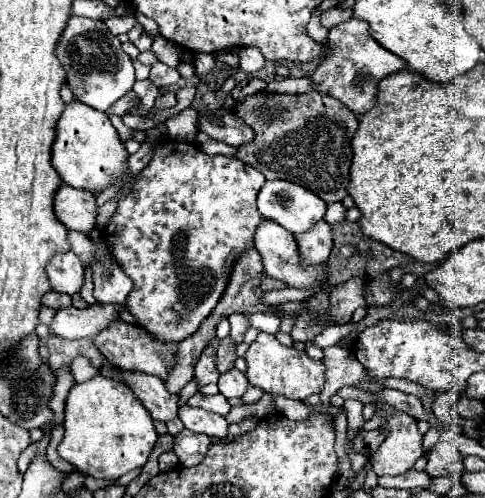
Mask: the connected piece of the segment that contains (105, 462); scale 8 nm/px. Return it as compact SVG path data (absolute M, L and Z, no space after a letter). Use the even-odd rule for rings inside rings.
M96 374L92 380L86 380L86 382L70 388L68 400L66 400L64 430L66 430L64 438L58 444L60 458L70 462L78 472L94 476L94 478L102 478L102 480L118 480L126 472L142 468L158 440L150 412L136 400L132 390L126 388L124 384L104 378L100 374Z

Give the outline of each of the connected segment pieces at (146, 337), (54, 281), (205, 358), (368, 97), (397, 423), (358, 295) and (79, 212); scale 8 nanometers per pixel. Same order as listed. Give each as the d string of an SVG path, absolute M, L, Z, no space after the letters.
M116 320L114 324L108 324L108 328L104 328L102 332L96 334L94 338L96 348L106 356L106 360L110 364L114 364L116 368L122 370L140 370L140 372L148 372L154 374L158 378L166 378L168 376L168 366L174 366L176 360L176 344L162 344L158 340L154 340L144 328L136 326L136 324L126 324L122 320Z
M74 252L54 254L50 264L46 266L46 274L52 290L64 292L70 296L74 292L80 292L84 282L84 266Z
M218 338L210 340L210 344L204 348L204 352L200 354L196 366L194 366L194 378L198 382L198 386L204 386L204 384L212 384L212 382L218 382L218 376L220 372L216 370L216 348L218 348Z
M346 20L338 28L332 28L328 34L328 44L332 48L332 56L326 56L320 66L314 70L314 84L326 92L328 96L340 100L346 108L350 108L356 116L368 112L376 102L376 88L382 78L402 70L406 64L396 54L382 48L368 32L362 20Z
M376 402L376 408L390 414L384 428L390 428L388 438L370 456L374 472L378 476L400 476L414 466L414 462L424 456L422 434L416 428L416 420L388 404Z
M352 278L338 284L330 292L330 324L346 324L352 320L352 312L364 304L362 290L366 282L362 278Z
M62 184L54 194L54 214L68 230L88 232L96 220L94 202L94 194Z

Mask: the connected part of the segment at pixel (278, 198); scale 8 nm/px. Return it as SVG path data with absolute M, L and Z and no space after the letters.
M266 180L256 199L258 212L292 234L308 232L326 214L326 202L288 180Z

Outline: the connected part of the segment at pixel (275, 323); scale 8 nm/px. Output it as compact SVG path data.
M256 312L256 314L242 314L250 322L252 328L258 328L268 334L276 334L280 330L280 318L270 312Z

